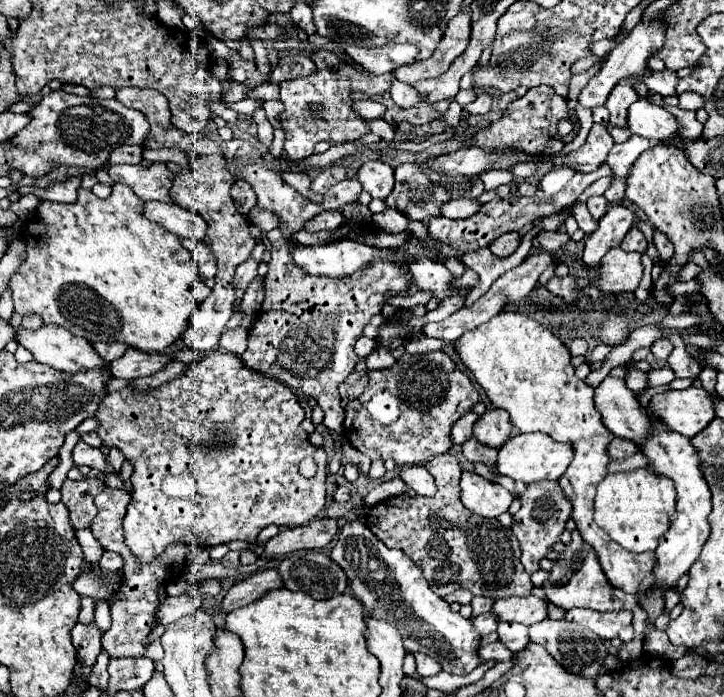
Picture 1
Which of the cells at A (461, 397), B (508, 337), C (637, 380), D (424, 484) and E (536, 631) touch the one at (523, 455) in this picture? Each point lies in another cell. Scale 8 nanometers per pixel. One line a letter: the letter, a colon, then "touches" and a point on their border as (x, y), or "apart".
A: apart
B: touches (554, 440)
C: apart
D: apart
E: apart

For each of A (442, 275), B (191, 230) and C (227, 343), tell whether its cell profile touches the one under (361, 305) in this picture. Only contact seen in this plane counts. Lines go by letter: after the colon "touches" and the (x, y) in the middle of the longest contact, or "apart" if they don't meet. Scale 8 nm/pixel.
A: touches (409, 276)
B: apart
C: touches (246, 343)

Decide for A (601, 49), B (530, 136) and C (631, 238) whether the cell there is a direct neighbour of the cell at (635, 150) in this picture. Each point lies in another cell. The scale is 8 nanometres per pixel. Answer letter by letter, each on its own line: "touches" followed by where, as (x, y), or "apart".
A: apart
B: apart
C: apart

